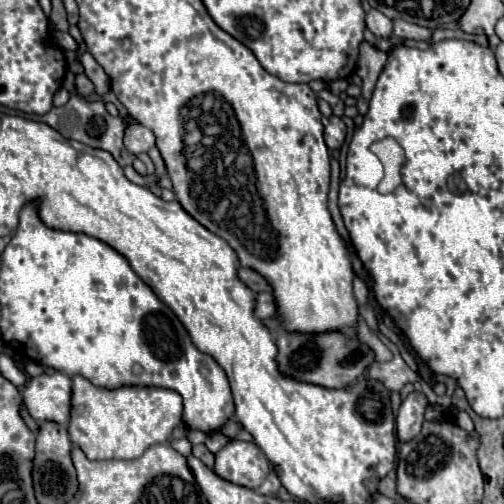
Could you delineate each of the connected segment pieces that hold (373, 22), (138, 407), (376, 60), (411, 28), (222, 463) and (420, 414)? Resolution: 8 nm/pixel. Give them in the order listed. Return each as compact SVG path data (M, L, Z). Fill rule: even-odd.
M370 8L370 12L366 14L366 26L374 36L390 36L392 34L392 20L378 12L376 8Z
M72 376L72 418L70 440L78 444L90 460L138 458L148 446L166 442L182 422L182 396L156 386L120 386L114 390L98 388L84 376Z
M362 42L360 60L358 60L358 76L362 78L362 94L360 94L358 104L356 104L360 114L364 114L368 110L368 102L370 102L370 96L374 92L378 72L382 72L384 64L386 64L386 52L376 50L368 42Z
M394 20L394 34L404 40L428 40L430 30L406 20Z
M230 440L218 454L214 470L224 480L242 484L246 488L258 488L270 472L270 464L264 452L254 442Z
M410 392L396 416L396 430L398 430L398 440L406 442L412 440L424 422L424 410L428 406L428 398L424 392Z

